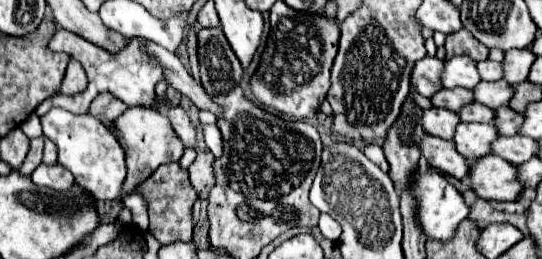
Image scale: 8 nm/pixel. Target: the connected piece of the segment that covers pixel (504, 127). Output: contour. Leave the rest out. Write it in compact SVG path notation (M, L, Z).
M501 106L501 108L495 110L495 120L493 122L495 122L501 136L513 136L513 134L519 132L519 126L523 124L523 114Z

